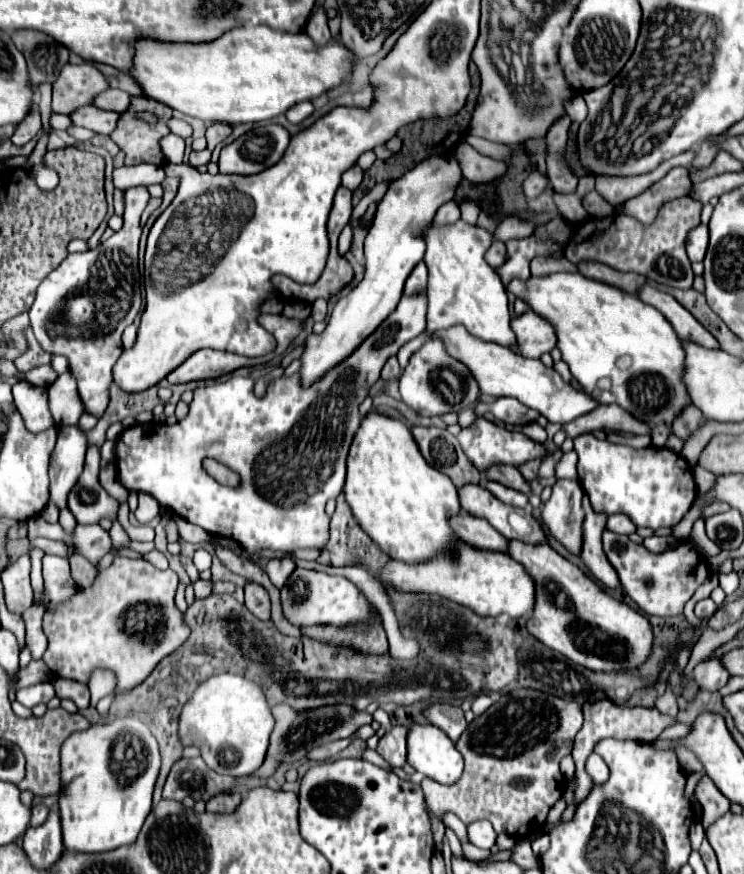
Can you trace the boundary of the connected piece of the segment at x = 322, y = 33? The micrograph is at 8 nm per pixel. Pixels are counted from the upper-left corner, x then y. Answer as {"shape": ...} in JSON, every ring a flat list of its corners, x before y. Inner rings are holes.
{"shape":[[319,9,311,19,309,19,309,25,307,25,307,35,313,39,313,43,317,47,325,47,331,39,331,33,329,33,329,27,327,27,327,17,325,17,325,11]]}

